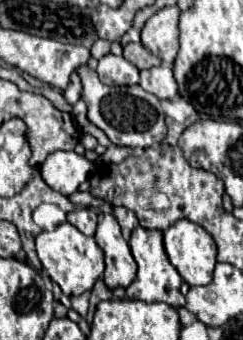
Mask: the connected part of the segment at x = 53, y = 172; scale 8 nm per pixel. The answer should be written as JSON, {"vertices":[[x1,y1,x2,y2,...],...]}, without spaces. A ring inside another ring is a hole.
{"vertices":[[55,151,41,165,43,181,61,195,73,195,91,177,93,163,75,151]]}

